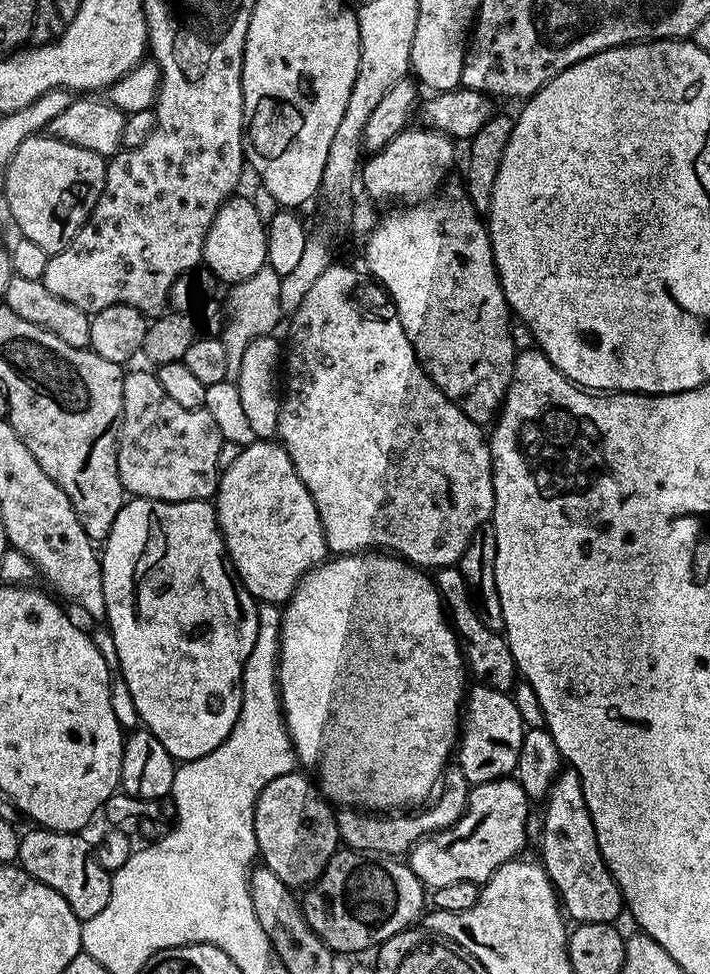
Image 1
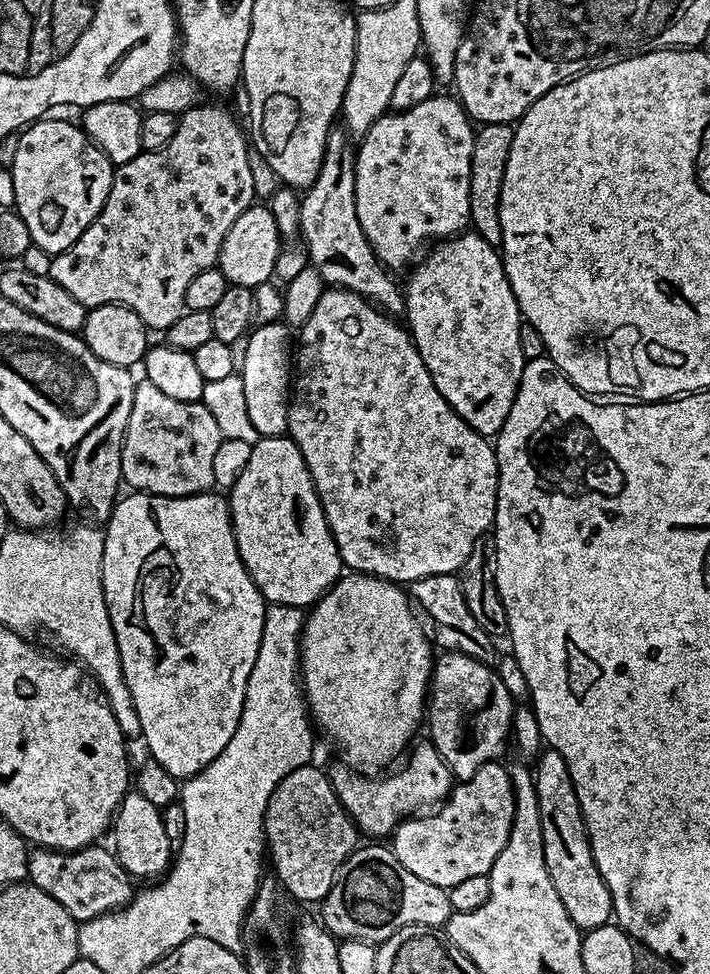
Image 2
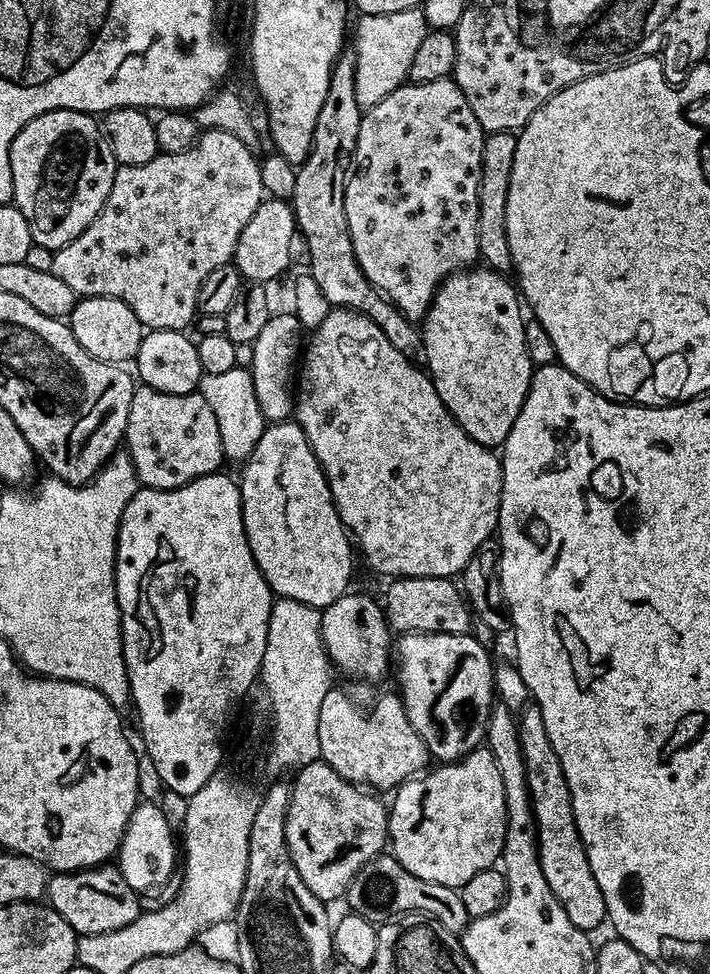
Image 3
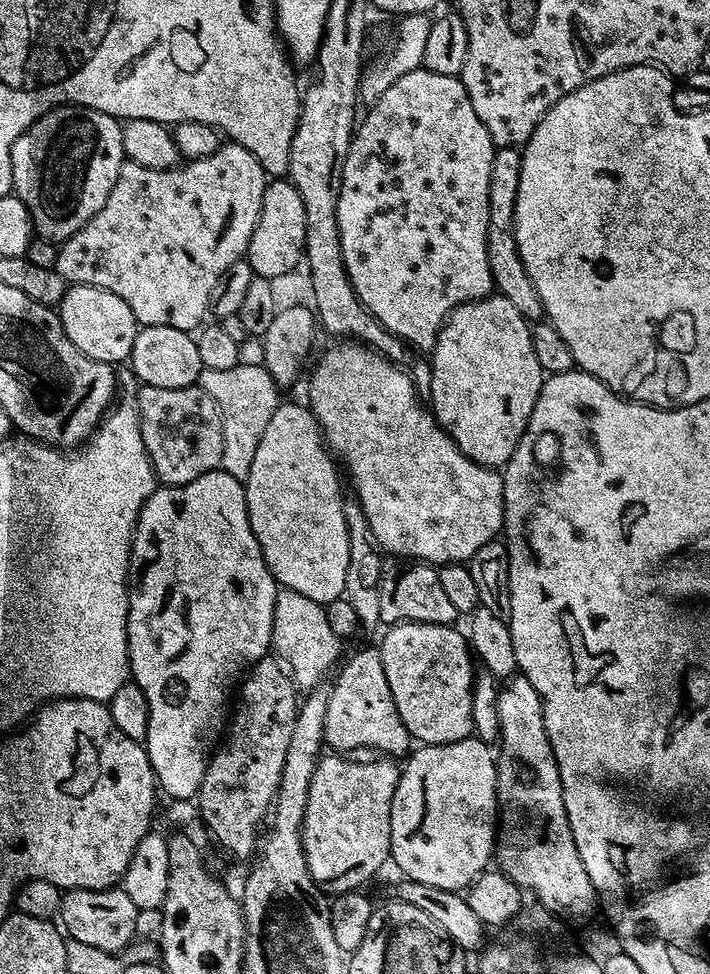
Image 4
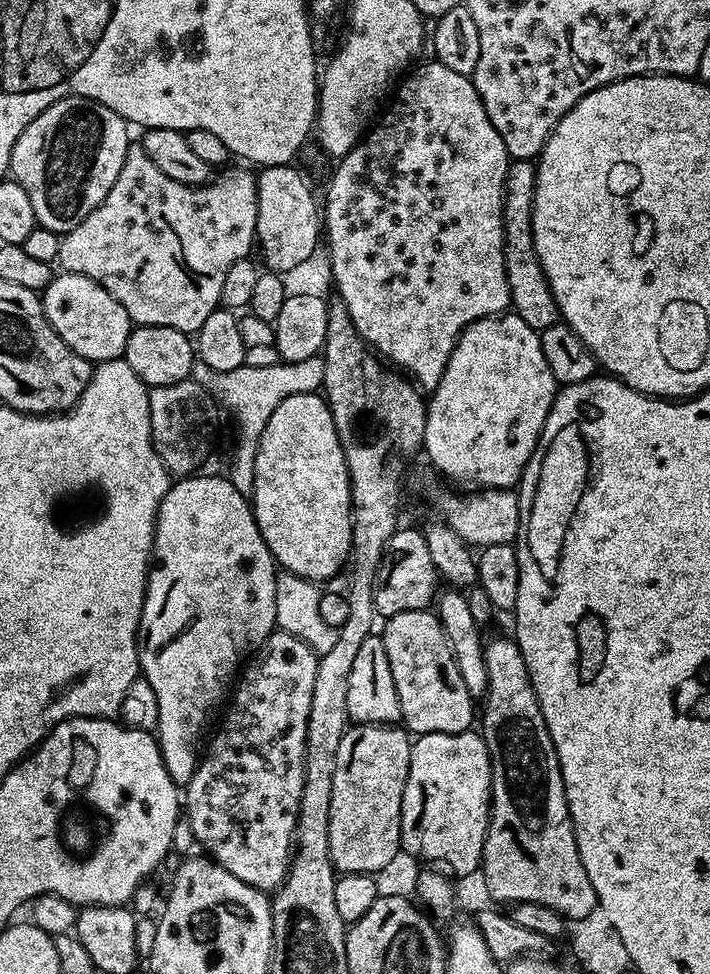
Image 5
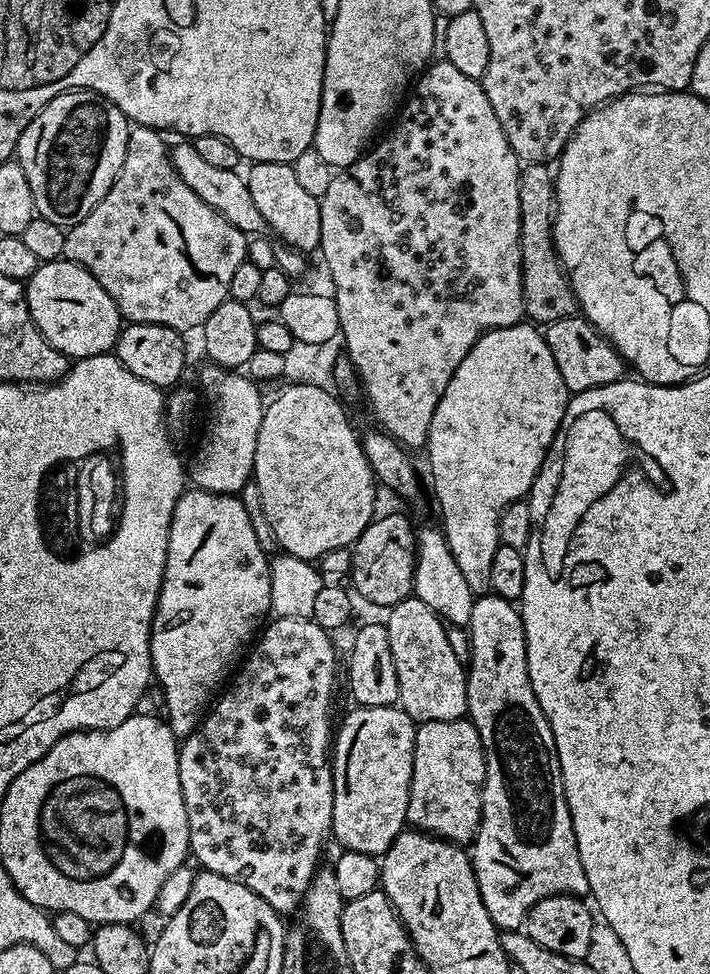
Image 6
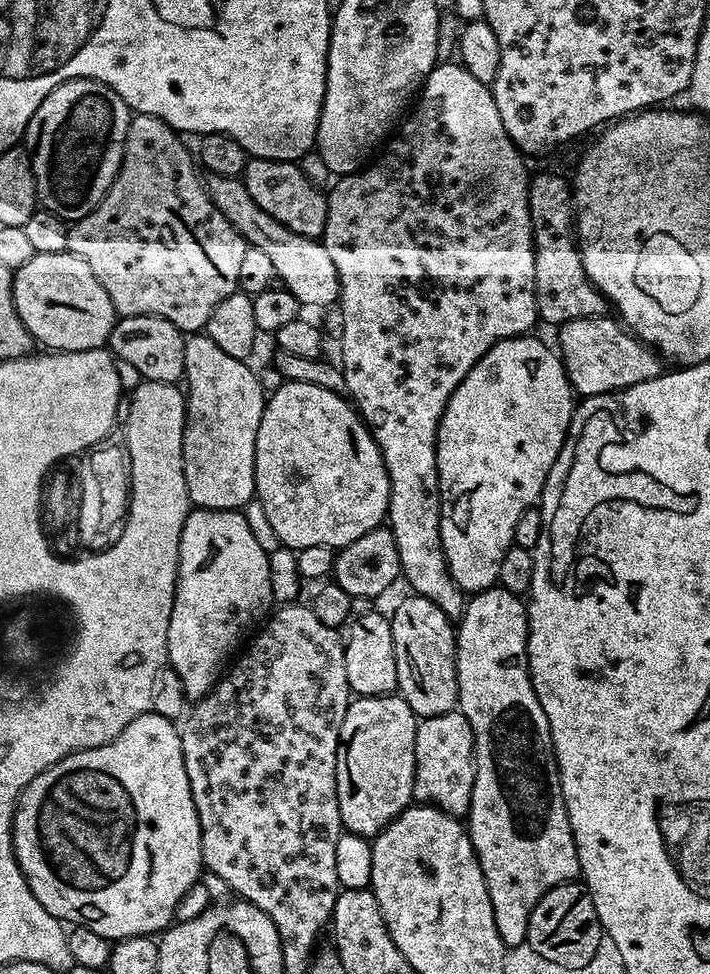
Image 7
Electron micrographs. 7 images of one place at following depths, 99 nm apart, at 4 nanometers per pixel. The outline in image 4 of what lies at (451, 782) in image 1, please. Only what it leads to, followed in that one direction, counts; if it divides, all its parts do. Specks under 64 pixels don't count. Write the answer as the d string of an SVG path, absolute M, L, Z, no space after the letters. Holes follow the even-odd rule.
M379 647L364 648L347 660L348 657L339 665L336 685L331 685L328 693L325 745L340 754L355 753L352 752L355 748L377 748L380 751L377 753L403 757L409 751L410 737L398 714L398 706L394 706L394 694L390 694L386 670L382 670Z

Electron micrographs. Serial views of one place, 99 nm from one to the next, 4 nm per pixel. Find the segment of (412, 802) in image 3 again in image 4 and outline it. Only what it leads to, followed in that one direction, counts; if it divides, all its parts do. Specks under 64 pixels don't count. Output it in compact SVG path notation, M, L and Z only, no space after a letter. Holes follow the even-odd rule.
M469 738L450 742L449 744L425 744L417 747L417 752L403 761L398 778L398 786L394 790L394 802L390 806L390 853L391 863L397 864L405 873L407 879L414 882L422 882L426 886L438 886L438 890L450 890L451 892L463 893L468 885L480 877L481 872L493 863L494 853L498 848L498 805L496 802L496 756L490 749L489 741Z

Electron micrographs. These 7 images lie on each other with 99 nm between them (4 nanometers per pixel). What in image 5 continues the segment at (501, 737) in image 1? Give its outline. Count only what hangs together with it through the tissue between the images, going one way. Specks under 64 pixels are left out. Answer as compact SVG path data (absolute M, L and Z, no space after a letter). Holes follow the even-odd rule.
M406 610L402 614L387 617L383 624L382 639L386 646L386 658L390 658L390 674L394 674L394 690L398 690L403 727L416 736L458 734L469 731L473 727L474 701L466 690L466 682L462 682L462 674L458 674L452 647L444 637L444 631L440 628L440 620L435 611Z

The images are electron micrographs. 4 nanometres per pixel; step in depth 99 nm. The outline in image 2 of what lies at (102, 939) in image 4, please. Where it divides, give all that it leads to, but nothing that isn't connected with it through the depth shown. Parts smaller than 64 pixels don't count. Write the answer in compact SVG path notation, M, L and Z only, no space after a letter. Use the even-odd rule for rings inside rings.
M89 846L76 852L57 852L55 848L37 847L28 857L28 880L36 884L58 906L62 906L77 922L93 920L124 907L134 895L133 877L120 864L115 851Z

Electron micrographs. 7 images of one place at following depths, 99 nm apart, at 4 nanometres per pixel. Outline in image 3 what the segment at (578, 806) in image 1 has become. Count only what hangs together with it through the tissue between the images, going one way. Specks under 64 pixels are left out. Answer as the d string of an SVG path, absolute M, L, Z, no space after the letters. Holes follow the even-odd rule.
M529 706L519 713L518 723L522 762L526 766L526 786L530 790L532 812L536 815L542 874L546 874L546 882L550 882L550 890L554 890L558 902L562 902L562 910L566 910L570 922L588 933L606 919L608 911L574 822L570 786L566 786L566 774L562 774L562 762L558 762L558 754L554 754L554 746L550 746L550 734L546 734L546 726L542 722L542 710Z

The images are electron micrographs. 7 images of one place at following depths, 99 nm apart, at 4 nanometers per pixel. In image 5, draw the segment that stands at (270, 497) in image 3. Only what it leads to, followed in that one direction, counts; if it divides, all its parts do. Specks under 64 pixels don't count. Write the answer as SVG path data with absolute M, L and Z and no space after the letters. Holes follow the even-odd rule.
M298 393L279 402L257 446L250 503L272 559L283 571L323 582L338 575L340 567L349 563L352 551L352 483L332 411L328 409L328 401L323 395Z

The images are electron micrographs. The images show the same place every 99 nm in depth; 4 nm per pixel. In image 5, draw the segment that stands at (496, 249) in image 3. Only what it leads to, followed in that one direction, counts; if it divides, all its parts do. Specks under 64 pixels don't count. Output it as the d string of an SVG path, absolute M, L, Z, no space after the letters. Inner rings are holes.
M512 160L508 165L508 173L506 174L506 182L504 183L504 261L506 262L506 282L510 286L510 305L511 311L518 318L522 318L522 322L526 322L526 326L530 326L536 332L542 333L550 326L561 323L560 311L554 300L554 294L550 290L550 282L546 278L546 274L542 270L542 262L538 260L538 254L534 248L534 234L532 233L532 215L534 214L534 190L536 189L536 164L530 160Z

